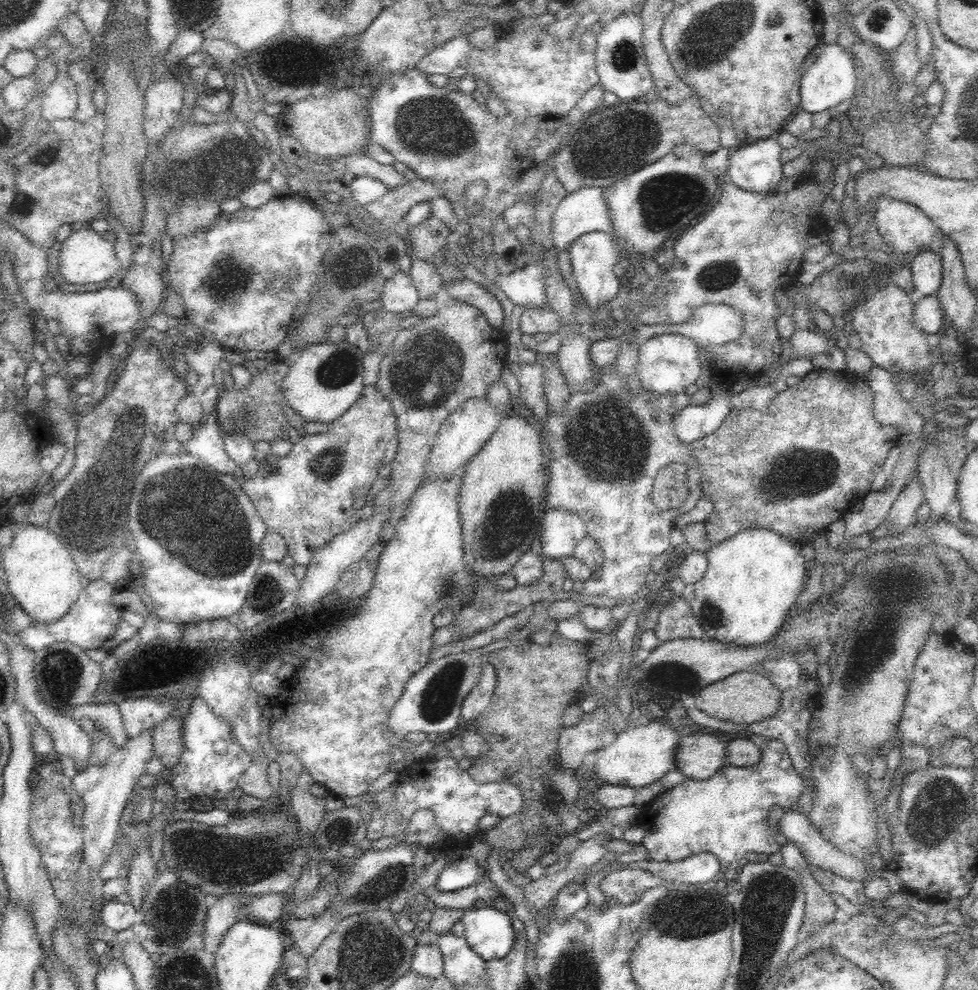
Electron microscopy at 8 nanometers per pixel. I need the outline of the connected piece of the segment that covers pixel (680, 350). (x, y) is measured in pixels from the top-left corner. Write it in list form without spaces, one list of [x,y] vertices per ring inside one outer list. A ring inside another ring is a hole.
[[[678,333],[662,334],[646,340],[639,348],[637,375],[640,386],[655,394],[677,395],[695,384],[700,376],[700,357],[697,345]]]

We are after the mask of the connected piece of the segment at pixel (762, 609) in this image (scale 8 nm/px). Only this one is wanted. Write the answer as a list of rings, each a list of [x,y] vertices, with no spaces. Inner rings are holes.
[[[765,528],[744,530],[720,544],[713,544],[706,552],[709,564],[704,576],[698,582],[685,584],[681,592],[702,627],[702,639],[728,646],[754,648],[768,644],[774,636],[778,636],[807,580],[809,564],[800,555],[800,549],[800,546]]]

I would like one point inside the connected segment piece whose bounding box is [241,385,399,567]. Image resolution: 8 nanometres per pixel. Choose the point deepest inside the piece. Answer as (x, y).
(308, 496)

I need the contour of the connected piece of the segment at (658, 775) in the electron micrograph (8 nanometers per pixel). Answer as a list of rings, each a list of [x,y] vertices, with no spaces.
[[[654,720],[646,726],[634,726],[617,732],[617,737],[606,748],[594,752],[597,756],[595,768],[590,780],[600,779],[606,784],[630,787],[634,790],[644,788],[657,780],[661,780],[676,766],[676,745],[679,738],[677,734],[665,724]]]

